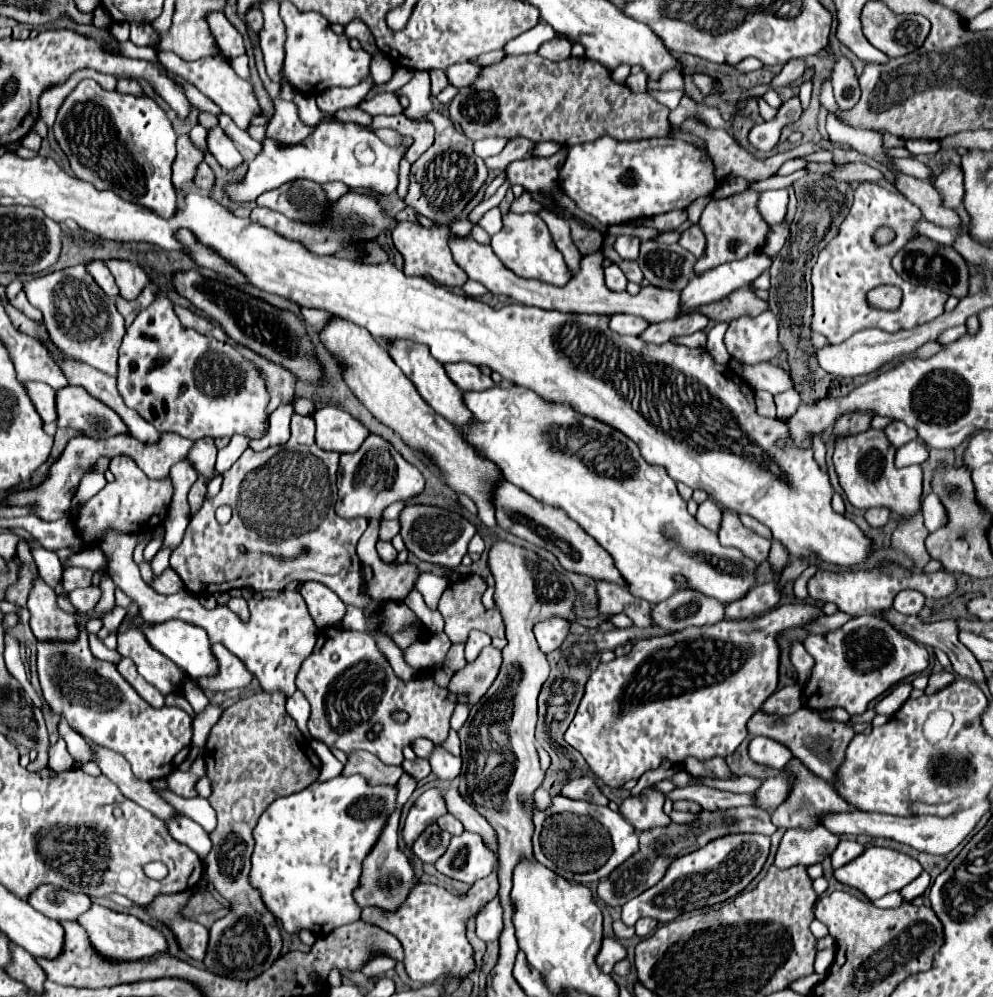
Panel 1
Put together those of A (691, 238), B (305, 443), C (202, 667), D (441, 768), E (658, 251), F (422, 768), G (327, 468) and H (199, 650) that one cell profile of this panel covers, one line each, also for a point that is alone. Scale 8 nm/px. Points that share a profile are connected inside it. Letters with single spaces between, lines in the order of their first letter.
A
B G
C H
D
E
F

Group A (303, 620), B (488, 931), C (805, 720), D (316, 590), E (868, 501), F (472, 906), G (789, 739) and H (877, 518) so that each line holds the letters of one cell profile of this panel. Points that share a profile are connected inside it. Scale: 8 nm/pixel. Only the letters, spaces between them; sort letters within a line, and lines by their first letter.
A
B
C G
D
E
F
H

